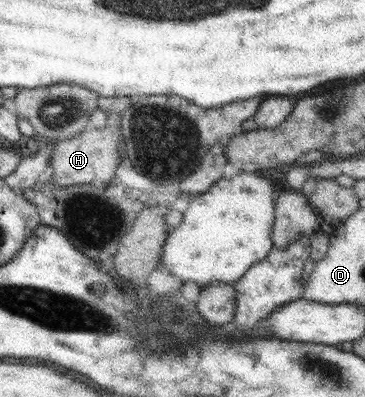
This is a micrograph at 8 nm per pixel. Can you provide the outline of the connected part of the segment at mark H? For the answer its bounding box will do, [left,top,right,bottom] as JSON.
[50,127,123,187]

